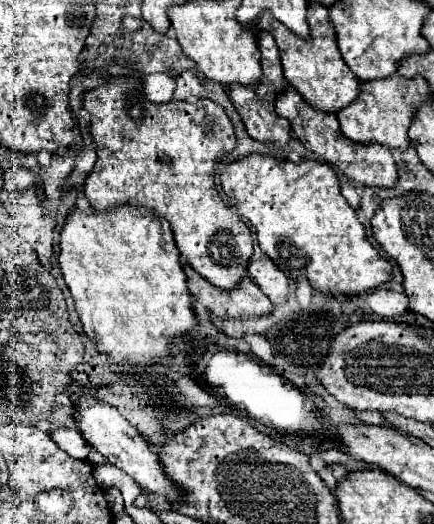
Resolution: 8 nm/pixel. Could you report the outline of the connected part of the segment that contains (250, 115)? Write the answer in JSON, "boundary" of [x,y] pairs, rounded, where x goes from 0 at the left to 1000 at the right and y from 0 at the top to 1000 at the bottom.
{"boundary":[[[604,61],[599,73],[594,73],[594,92],[604,99],[604,149],[594,156],[594,164],[530,164],[525,168],[525,183],[539,198],[539,206],[548,210],[548,218],[558,221],[558,233],[567,240],[567,252],[604,271],[604,275],[627,275],[636,282],[654,282],[664,271],[668,271],[668,233],[659,233],[654,225],[645,225],[636,214],[631,214],[631,198],[636,198],[636,187],[650,172],[664,168],[664,156],[654,149],[654,134],[650,134],[650,118],[645,118],[645,99],[636,92],[636,80],[631,73],[618,65],[618,61]]]}

